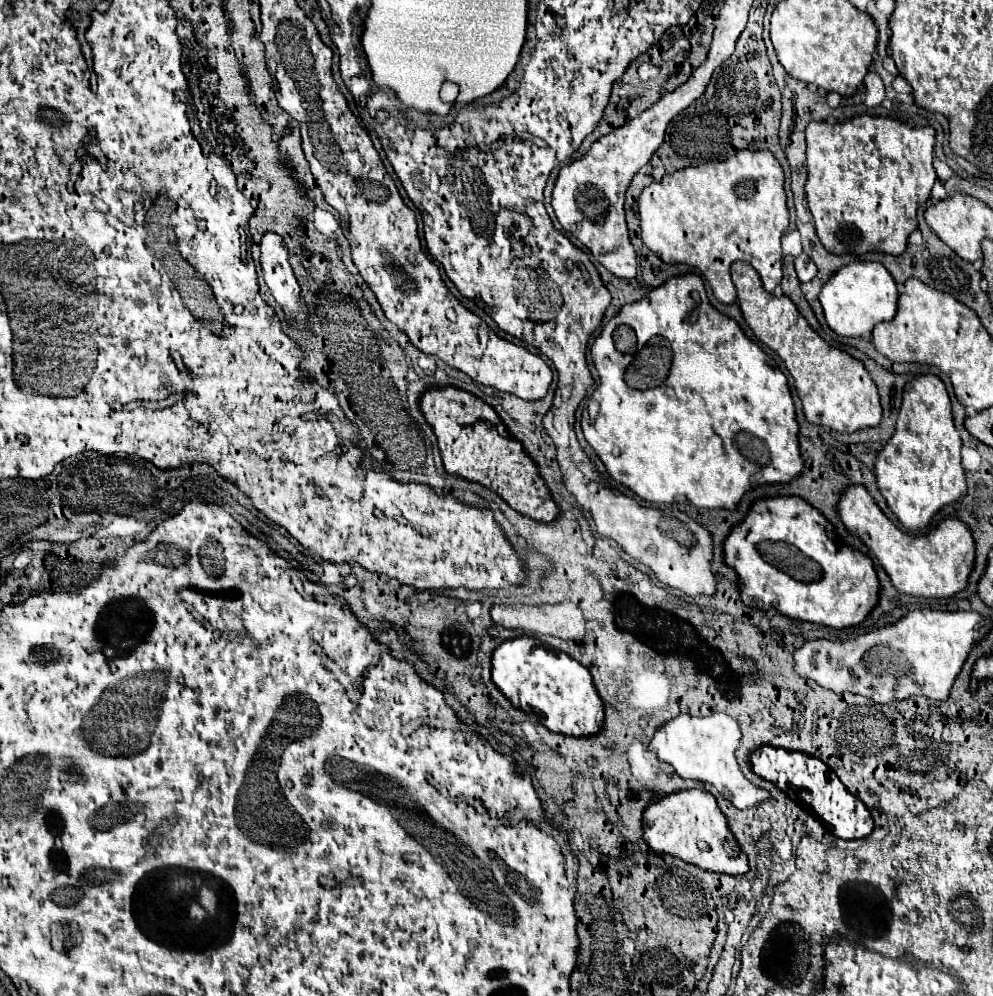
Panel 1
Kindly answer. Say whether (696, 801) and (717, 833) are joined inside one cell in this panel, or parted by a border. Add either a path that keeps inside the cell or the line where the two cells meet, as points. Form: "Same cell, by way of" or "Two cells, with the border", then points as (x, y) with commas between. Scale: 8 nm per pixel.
Same cell, by way of (711, 828)

